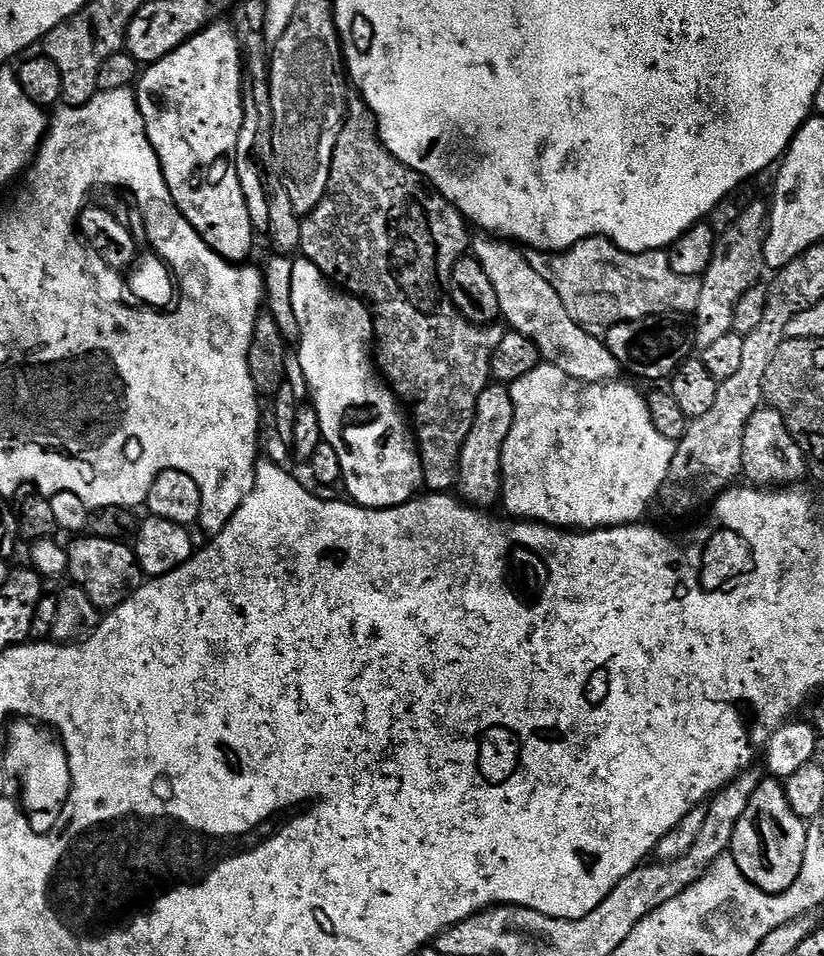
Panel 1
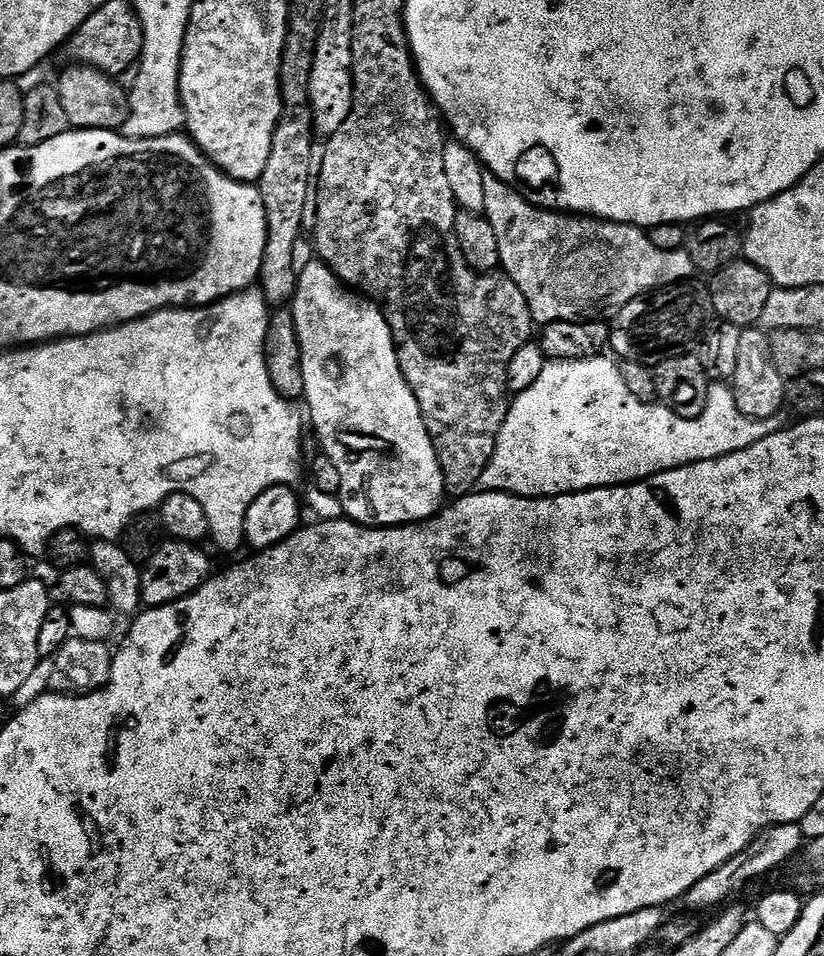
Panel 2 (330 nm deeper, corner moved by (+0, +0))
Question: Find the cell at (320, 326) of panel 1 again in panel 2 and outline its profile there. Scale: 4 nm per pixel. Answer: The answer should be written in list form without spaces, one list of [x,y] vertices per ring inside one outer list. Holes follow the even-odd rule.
[[[313,258],[310,266],[306,266],[306,270],[302,270],[296,277],[296,294],[290,301],[290,311],[296,319],[296,333],[300,339],[300,349],[302,350],[303,399],[308,400],[308,412],[312,415],[312,424],[316,427],[316,436],[320,439],[321,446],[324,447],[321,448],[323,455],[329,456],[334,462],[334,466],[338,466],[338,474],[342,478],[338,501],[340,500],[341,506],[344,507],[343,515],[355,523],[377,528],[398,528],[402,524],[419,524],[432,519],[446,504],[444,471],[440,469],[440,460],[436,457],[436,448],[432,445],[432,439],[426,430],[422,410],[418,406],[418,402],[400,369],[396,343],[381,305],[345,286],[323,260]]]

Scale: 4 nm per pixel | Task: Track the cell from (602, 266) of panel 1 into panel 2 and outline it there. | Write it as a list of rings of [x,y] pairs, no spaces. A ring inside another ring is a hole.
[[[491,174],[482,178],[482,186],[486,190],[483,215],[488,218],[495,237],[498,238],[498,252],[501,255],[499,267],[514,287],[522,290],[537,325],[563,320],[578,322],[614,318],[638,297],[647,296],[658,288],[669,288],[671,284],[691,281],[695,277],[692,275],[697,275],[698,269],[687,250],[658,250],[658,246],[650,242],[645,229],[635,228],[632,224],[619,224],[613,220],[597,220],[595,216],[538,208]]]

